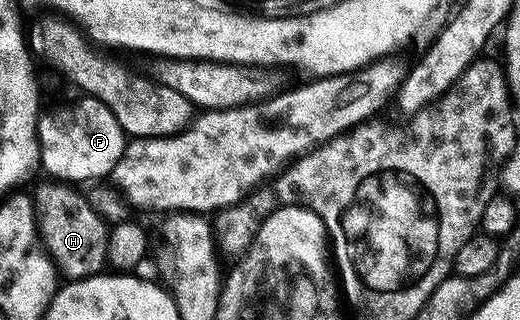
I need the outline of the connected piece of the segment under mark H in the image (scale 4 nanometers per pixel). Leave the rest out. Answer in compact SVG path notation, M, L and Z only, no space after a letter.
M48 182L32 192L38 239L55 268L67 281L99 275L107 267L108 226L92 210L89 199L66 182Z

